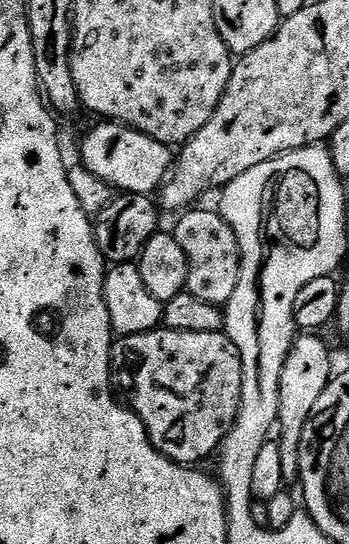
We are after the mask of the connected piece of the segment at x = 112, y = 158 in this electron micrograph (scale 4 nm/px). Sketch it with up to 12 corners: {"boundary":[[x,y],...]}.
{"boundary":[[118,122],[83,140],[82,167],[151,196],[173,167],[166,144]]}

